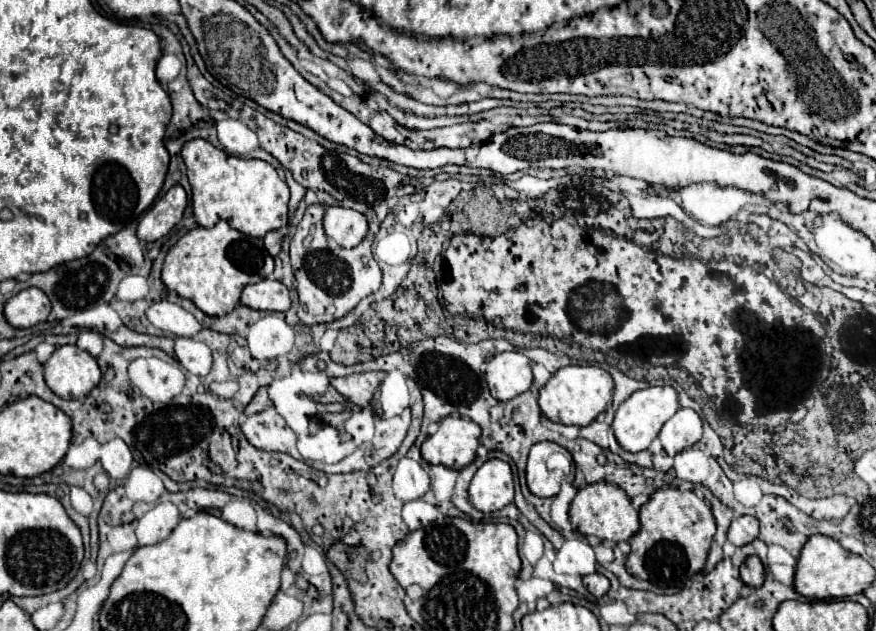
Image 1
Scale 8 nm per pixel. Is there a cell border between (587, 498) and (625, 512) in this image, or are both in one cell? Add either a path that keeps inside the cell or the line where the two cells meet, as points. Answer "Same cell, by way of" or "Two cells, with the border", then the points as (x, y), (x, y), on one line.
Same cell, by way of (615, 496)

